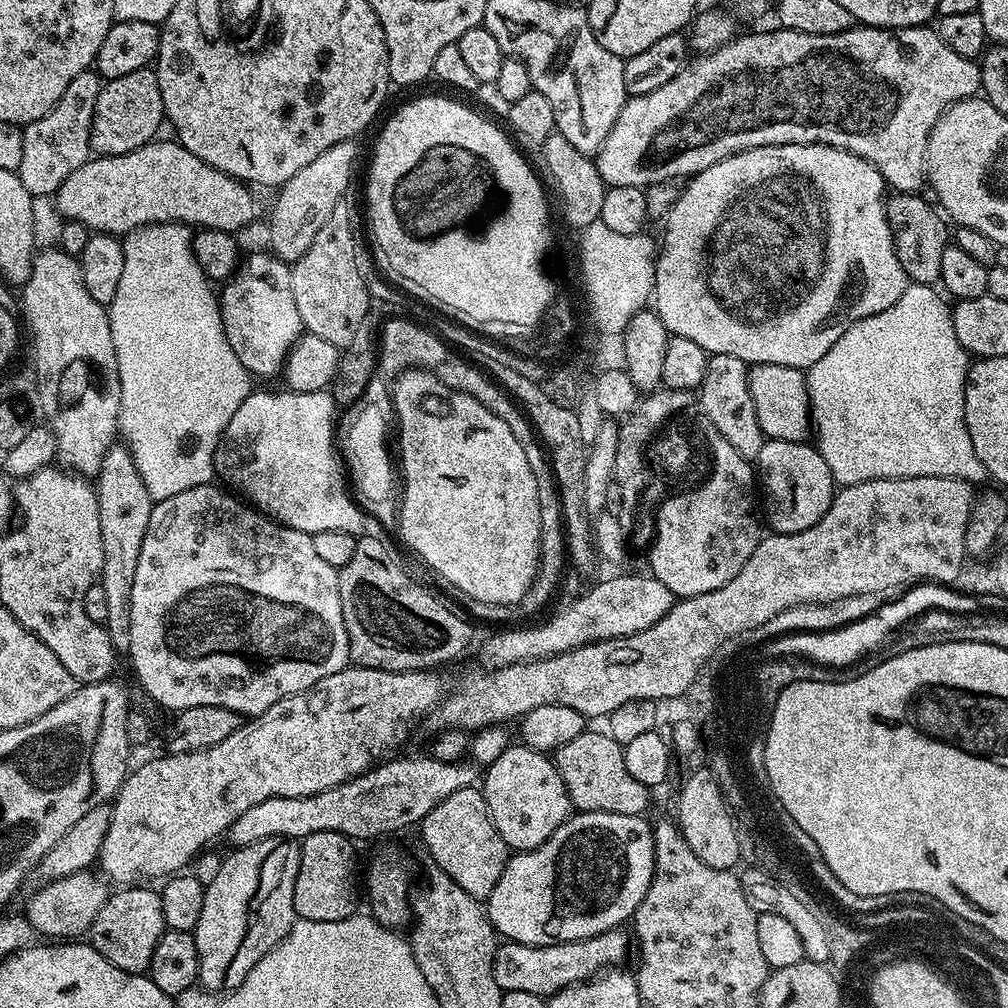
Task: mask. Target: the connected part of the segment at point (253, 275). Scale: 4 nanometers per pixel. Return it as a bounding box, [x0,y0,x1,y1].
[219,250,302,377]

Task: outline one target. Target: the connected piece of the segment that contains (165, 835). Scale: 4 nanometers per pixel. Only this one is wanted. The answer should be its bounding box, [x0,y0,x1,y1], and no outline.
[98,666,446,886]

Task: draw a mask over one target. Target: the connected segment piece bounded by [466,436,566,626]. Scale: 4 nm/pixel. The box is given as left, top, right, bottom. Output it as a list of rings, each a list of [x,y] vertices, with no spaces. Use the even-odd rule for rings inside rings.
[[[537,437],[528,440],[528,453],[526,462],[532,460],[530,470],[534,470],[534,478],[538,482],[538,502],[540,503],[540,571],[530,590],[520,599],[519,604],[487,604],[477,600],[468,600],[467,615],[476,620],[505,620],[505,625],[512,626],[517,622],[524,622],[527,616],[540,612],[552,600],[556,587],[560,584],[560,575],[564,572],[566,564],[566,533],[564,531],[564,513],[560,510],[560,494],[556,487],[556,478],[552,475],[550,460],[540,460],[540,453],[545,449]]]

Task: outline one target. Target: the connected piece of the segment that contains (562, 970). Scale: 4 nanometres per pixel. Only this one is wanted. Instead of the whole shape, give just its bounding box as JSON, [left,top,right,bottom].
[493,927,630,998]

